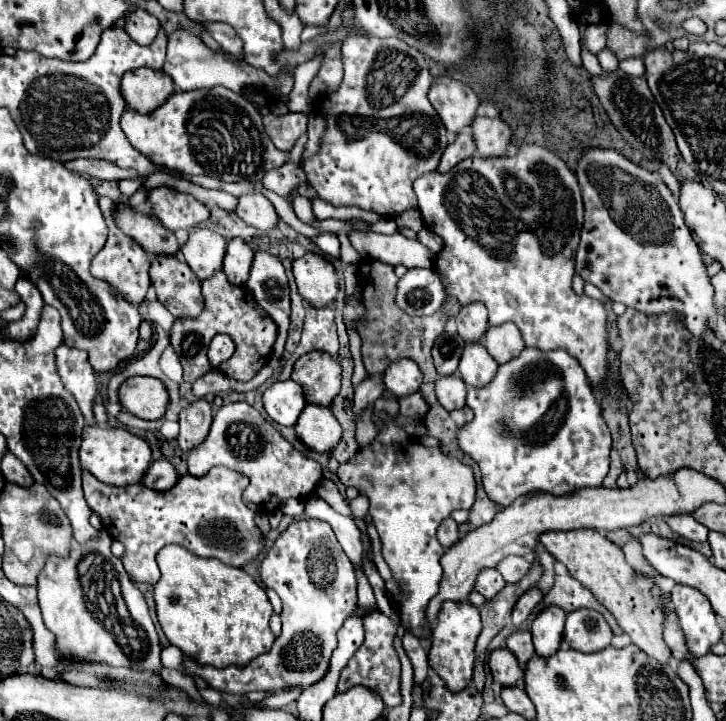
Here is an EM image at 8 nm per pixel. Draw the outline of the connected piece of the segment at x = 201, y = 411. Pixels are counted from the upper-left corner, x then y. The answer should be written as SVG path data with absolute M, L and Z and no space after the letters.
M196 400L188 408L180 412L180 434L178 434L178 446L188 452L194 446L198 446L212 424L212 406L206 400Z

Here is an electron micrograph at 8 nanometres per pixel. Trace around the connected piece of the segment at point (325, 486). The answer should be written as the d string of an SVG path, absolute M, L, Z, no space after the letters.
M330 478L320 482L320 486L316 488L316 494L318 494L322 500L326 500L336 512L340 512L340 514L344 514L344 516L352 516L352 512L346 512L346 506L348 506L348 504L344 502L344 498L342 498L338 486L336 486Z

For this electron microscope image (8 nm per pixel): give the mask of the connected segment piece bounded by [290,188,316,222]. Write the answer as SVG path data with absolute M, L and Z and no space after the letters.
M294 188L294 192L292 192L292 202L290 202L290 204L292 204L296 216L298 216L302 222L312 222L312 220L316 220L314 214L312 214L312 204L310 204L310 200L304 198L304 196L300 196L296 188Z

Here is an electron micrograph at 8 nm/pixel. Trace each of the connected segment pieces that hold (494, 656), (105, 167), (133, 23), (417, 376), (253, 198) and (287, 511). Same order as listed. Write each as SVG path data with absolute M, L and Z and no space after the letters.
M498 648L498 650L490 652L488 666L492 670L494 680L500 682L502 686L514 686L524 676L524 670L520 668L516 656L510 650L506 650L506 648Z
M72 160L72 162L66 162L64 168L82 176L96 176L102 180L124 180L124 178L140 176L134 170L132 172L122 170L118 166L112 166L112 162L104 162L104 160Z
M136 8L136 10L130 10L130 14L124 16L124 18L126 18L124 20L124 30L132 38L136 38L136 42L150 44L154 40L160 24L158 24L158 20L152 14L148 14L142 8Z
M400 358L400 362L392 362L384 370L384 386L396 398L418 392L420 384L422 384L420 368L410 358Z
M250 192L238 196L238 206L234 210L246 224L252 224L254 228L268 232L276 228L278 224L278 214L272 206L272 202L260 194L260 192Z
M290 498L282 502L280 509L285 515L300 518L303 514L304 506L305 502L303 500Z

